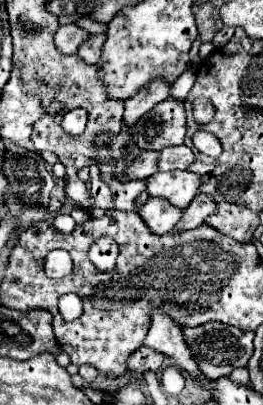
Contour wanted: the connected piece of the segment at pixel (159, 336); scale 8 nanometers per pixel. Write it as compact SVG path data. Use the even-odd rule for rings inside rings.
M153 310L151 314L151 328L149 334L143 342L147 348L153 348L165 356L171 356L179 368L191 372L197 380L207 382L205 376L199 372L191 350L187 348L183 334L181 334L181 326L169 318L167 314L161 314L161 310Z

